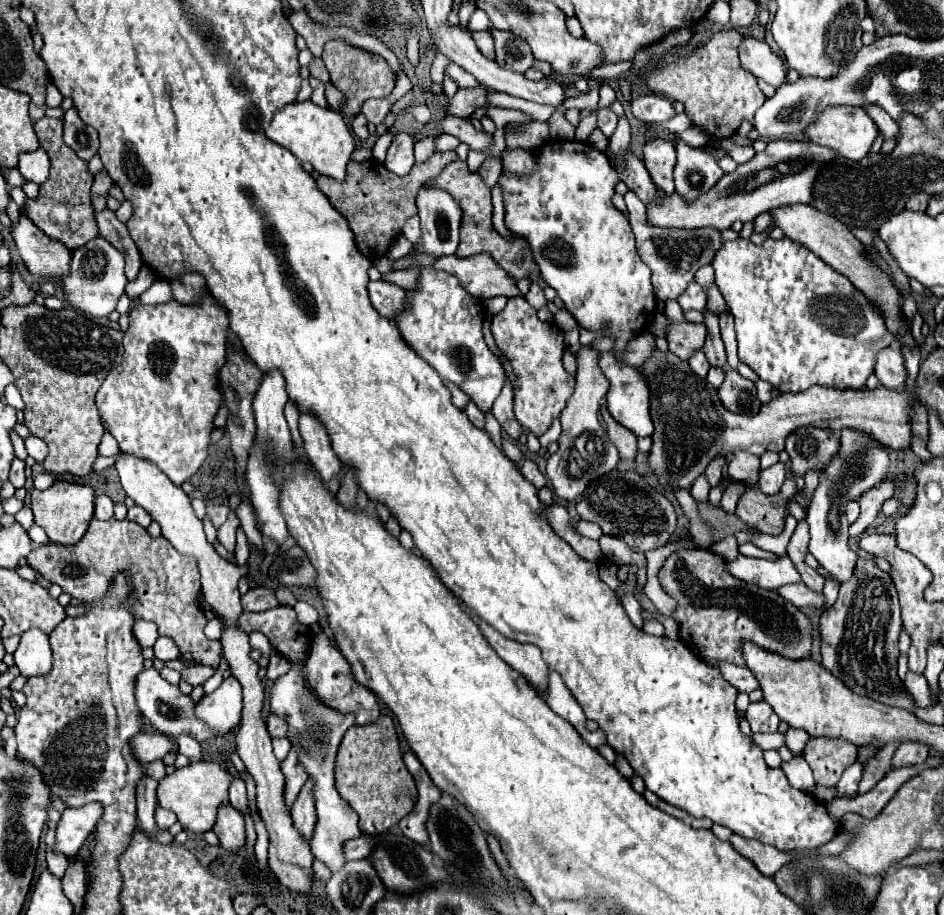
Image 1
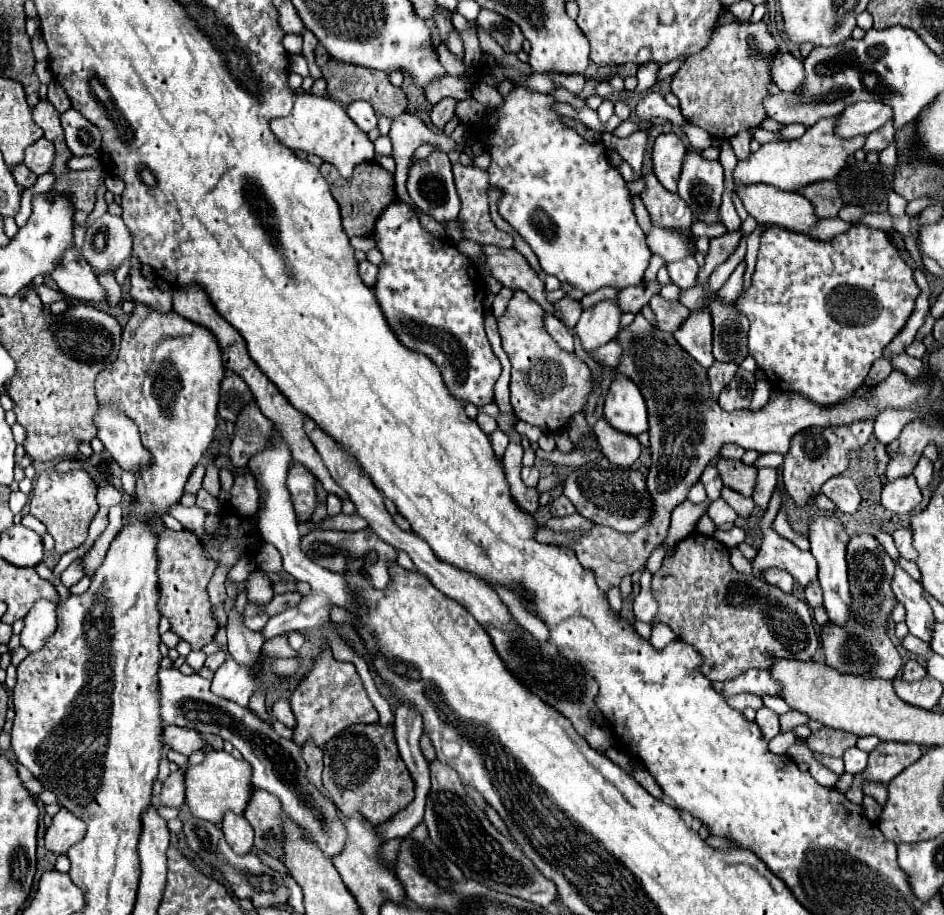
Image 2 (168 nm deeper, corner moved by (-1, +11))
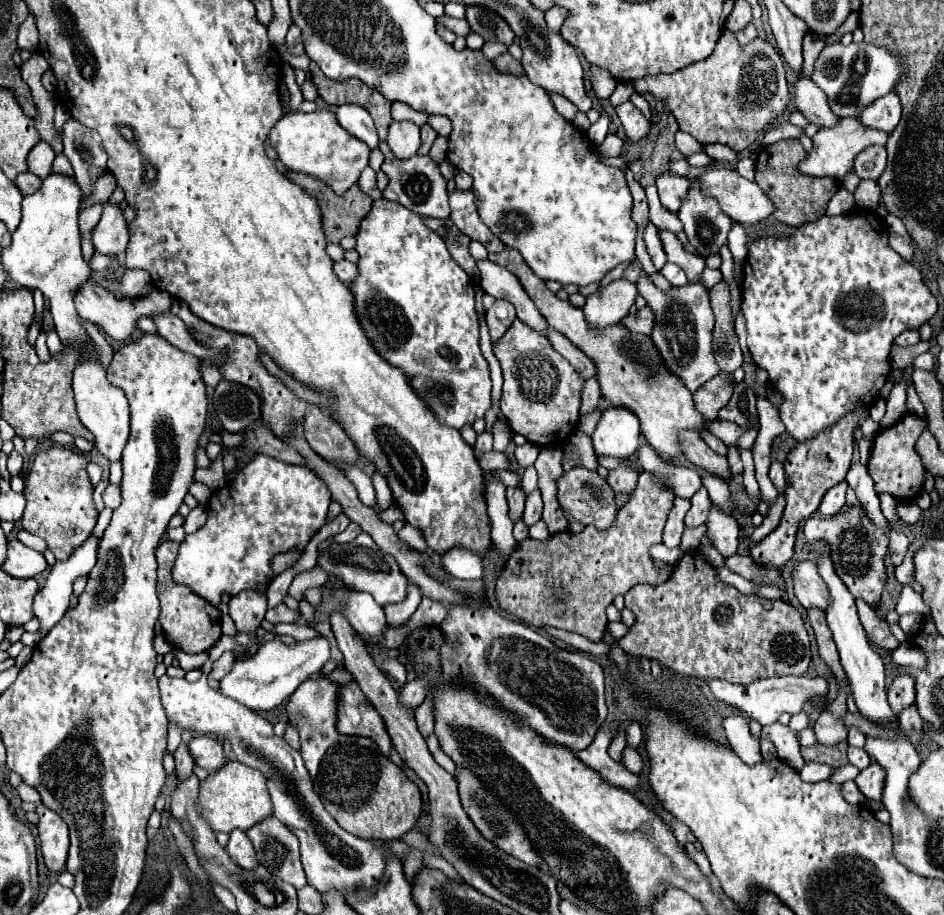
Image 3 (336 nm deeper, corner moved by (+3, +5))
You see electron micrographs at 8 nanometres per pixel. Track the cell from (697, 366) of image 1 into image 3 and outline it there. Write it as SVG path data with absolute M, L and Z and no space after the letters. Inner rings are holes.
M643 272L637 282L639 294L645 298L647 306L655 314L655 326L651 332L651 340L659 350L663 364L673 372L681 382L687 386L689 392L697 392L707 380L719 374L719 366L713 358L713 312L709 304L709 294L701 284L685 284L685 286L671 286L669 290L659 290L653 282L647 280ZM683 308L683 310L673 310Z

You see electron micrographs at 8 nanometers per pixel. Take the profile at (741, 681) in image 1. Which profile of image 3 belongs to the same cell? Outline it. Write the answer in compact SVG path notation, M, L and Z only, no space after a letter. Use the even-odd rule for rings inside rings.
M783 676L783 678L765 678L765 680L757 680L749 686L739 686L739 684L729 684L727 680L715 680L709 678L707 680L711 692L715 694L717 700L739 708L741 712L745 712L749 718L757 720L761 726L773 724L777 722L777 718L783 712L789 714L797 714L801 712L803 704L813 700L813 698L821 698L827 694L829 684L825 678L805 678L805 676Z

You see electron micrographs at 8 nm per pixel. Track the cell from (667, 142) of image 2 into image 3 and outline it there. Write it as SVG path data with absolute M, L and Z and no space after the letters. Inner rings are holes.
M665 172L665 174L661 174L661 176L657 178L657 188L659 188L659 200L661 200L661 204L663 204L669 212L677 214L679 206L681 206L681 204L685 202L685 198L687 198L689 180L683 178L683 176Z

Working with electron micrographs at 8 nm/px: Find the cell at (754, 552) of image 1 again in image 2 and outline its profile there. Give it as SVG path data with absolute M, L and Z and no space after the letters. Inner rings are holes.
M734 526L728 531L716 529L713 536L721 543L723 542L727 548L733 548L744 542L747 535L743 529Z

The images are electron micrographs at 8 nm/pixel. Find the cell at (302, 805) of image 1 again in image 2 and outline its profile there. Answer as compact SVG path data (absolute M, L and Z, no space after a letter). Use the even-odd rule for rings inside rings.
M307 742L303 748L303 760L307 762L307 780L321 788L321 772L323 772L323 750L313 742Z

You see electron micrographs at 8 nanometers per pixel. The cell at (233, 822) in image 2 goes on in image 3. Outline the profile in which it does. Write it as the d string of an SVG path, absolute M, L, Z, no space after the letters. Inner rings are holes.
M233 830L229 834L229 844L225 846L225 850L231 856L231 860L237 866L241 866L243 870L251 870L251 868L257 868L259 866L257 856L255 856L255 850L253 850L253 844L247 838L247 834L241 832L241 830Z

